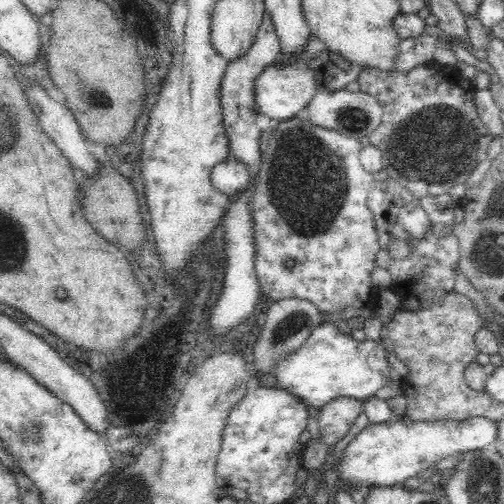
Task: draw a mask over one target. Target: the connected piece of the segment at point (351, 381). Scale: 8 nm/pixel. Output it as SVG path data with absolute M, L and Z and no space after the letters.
M322 321L319 326L314 326L311 336L306 338L306 343L297 351L284 357L275 367L271 384L277 385L292 394L308 406L316 408L324 407L330 400L338 396L348 396L359 401L364 401L384 386L392 382L390 374L390 363L388 362L387 351L379 340L356 340L348 333L339 332L334 324Z

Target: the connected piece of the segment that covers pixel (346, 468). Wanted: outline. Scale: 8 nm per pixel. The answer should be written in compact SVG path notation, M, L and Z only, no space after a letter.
M405 416L390 418L384 423L369 423L350 442L342 453L338 463L340 479L348 486L378 487L404 485L410 478L417 477L423 471L436 470L436 463L442 459L458 456L459 454L482 454L487 445L497 438L497 424L482 416L471 417L467 420L438 420L438 421L412 421Z

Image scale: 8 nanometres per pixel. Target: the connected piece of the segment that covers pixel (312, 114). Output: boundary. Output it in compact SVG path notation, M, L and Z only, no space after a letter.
M317 85L316 92L307 104L307 119L316 126L341 132L344 136L352 136L366 142L369 134L380 126L383 119L383 108L380 101L370 94L350 89L338 88L328 90Z

